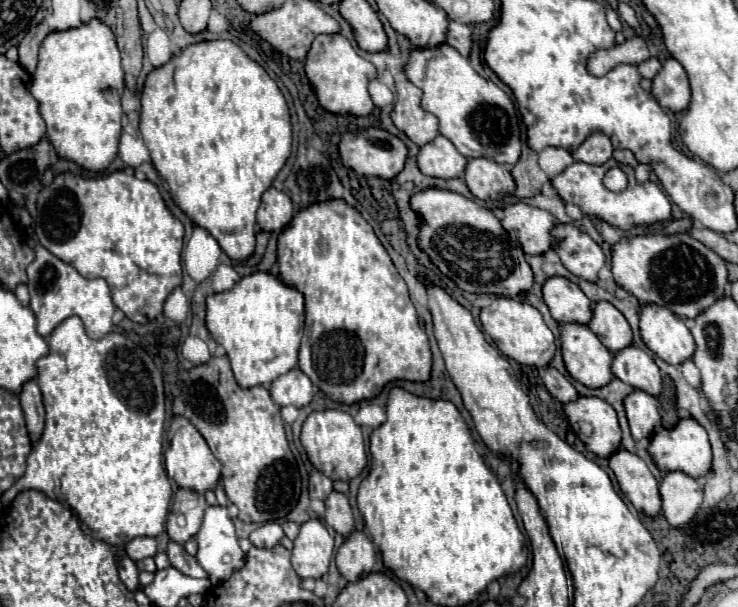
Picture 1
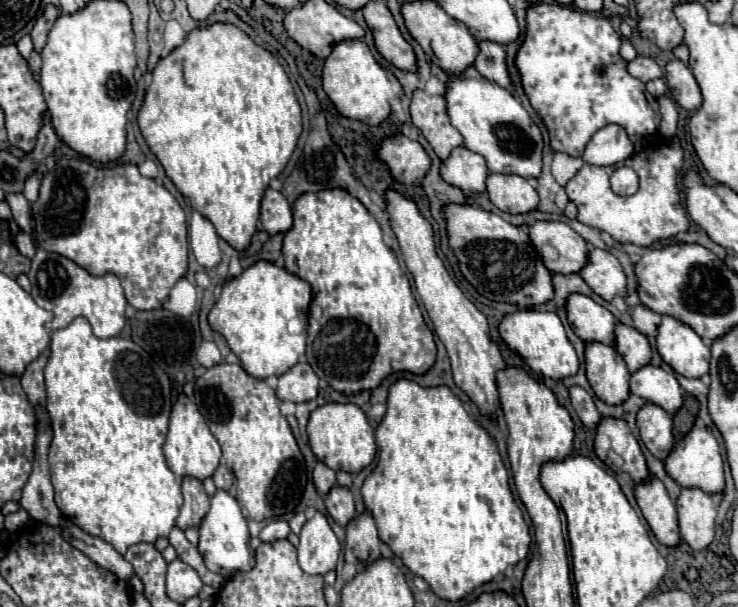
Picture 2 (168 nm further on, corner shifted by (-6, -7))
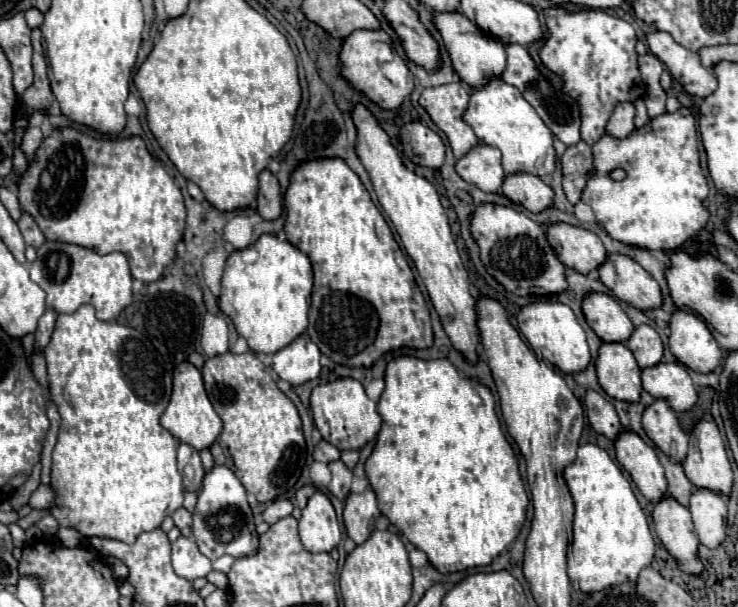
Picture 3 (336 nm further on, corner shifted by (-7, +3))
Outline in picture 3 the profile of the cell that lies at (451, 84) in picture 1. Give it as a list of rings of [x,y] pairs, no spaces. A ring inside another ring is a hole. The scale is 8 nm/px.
[[[493,77],[479,89],[469,89],[469,105],[463,113],[463,121],[475,131],[477,139],[485,145],[501,151],[505,173],[533,173],[537,177],[551,175],[555,169],[553,137],[535,109],[523,99],[519,89],[507,85],[503,79]]]

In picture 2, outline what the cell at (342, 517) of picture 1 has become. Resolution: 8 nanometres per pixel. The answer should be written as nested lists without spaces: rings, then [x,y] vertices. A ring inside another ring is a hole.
[[[334,485],[328,491],[324,503],[326,503],[326,509],[332,515],[332,519],[336,523],[340,523],[342,527],[346,527],[348,521],[356,515],[356,511],[354,511],[354,499],[352,499],[352,493],[350,493],[348,487]]]

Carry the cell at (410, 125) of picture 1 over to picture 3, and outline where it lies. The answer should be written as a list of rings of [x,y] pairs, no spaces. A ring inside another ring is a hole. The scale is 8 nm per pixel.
[[[447,83],[423,89],[419,105],[429,113],[433,123],[445,133],[455,157],[463,157],[479,143],[473,129],[463,123],[461,115],[469,101],[469,87],[463,83]]]

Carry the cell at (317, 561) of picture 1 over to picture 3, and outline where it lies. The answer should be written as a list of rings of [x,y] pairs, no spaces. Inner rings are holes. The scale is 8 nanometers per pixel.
[[[315,491],[299,519],[299,537],[309,553],[329,553],[341,541],[341,529],[331,501]]]

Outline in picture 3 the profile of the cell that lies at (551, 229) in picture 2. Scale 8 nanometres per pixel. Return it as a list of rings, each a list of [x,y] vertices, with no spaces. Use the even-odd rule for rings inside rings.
[[[569,223],[547,225],[547,241],[557,259],[577,273],[589,273],[597,269],[607,257],[601,239],[593,231]]]

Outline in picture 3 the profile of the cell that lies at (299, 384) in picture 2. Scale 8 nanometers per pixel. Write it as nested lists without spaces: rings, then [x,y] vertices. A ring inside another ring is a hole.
[[[301,335],[291,345],[273,355],[273,371],[279,375],[279,379],[297,387],[319,377],[319,357],[321,353],[317,345],[307,335]]]

